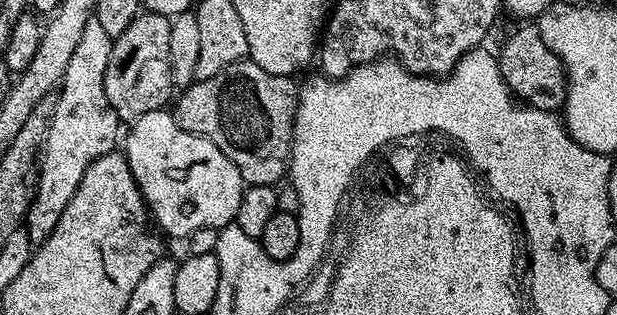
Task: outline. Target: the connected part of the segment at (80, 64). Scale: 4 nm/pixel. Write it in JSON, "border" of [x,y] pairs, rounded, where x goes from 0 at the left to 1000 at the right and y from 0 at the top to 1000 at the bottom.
{"border":[[[151,51],[120,149],[113,203],[107,203],[104,257],[94,276],[94,330],[88,343],[84,390],[71,438],[62,517],[55,635],[42,695],[45,759],[53,775],[71,768],[81,737],[88,737],[88,711],[94,711],[94,686],[107,673],[113,622],[126,610],[126,584],[133,584],[139,533],[146,533],[159,495],[172,495],[190,473],[198,381],[185,356],[178,317],[172,317],[169,289],[172,203],[178,203],[183,130],[178,114],[172,114],[165,76]]]}

